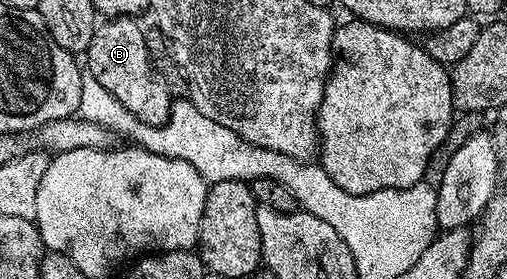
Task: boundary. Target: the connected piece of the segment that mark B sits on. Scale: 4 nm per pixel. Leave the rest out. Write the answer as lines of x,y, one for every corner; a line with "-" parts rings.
111,17
100,22
85,53
86,70
97,81
101,81
101,85
105,85
105,89
109,89
109,93
113,93
117,101
121,101
121,105
133,113
133,117
150,127
160,127
171,118
173,95
167,92
163,84
166,82
151,65
144,28
139,28
135,23
138,22
131,17

